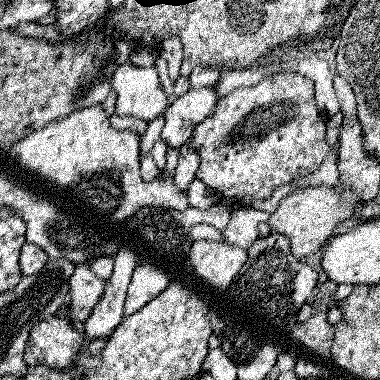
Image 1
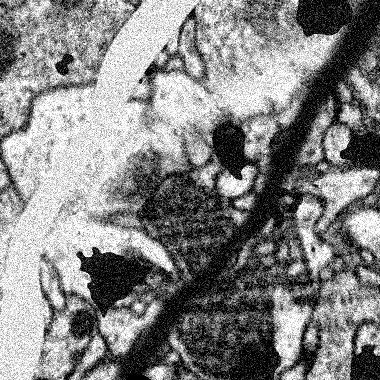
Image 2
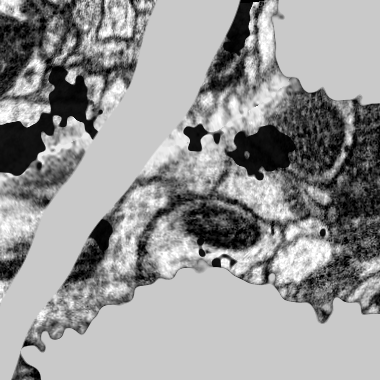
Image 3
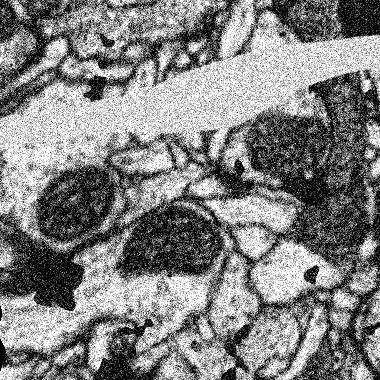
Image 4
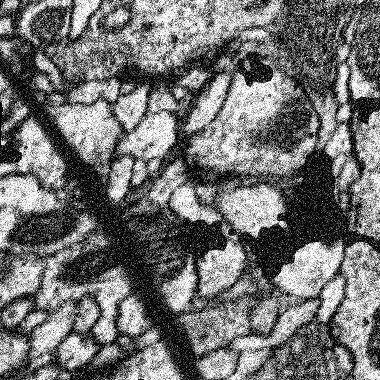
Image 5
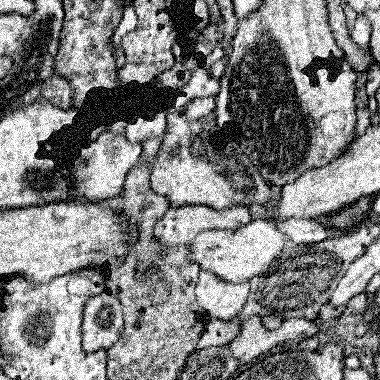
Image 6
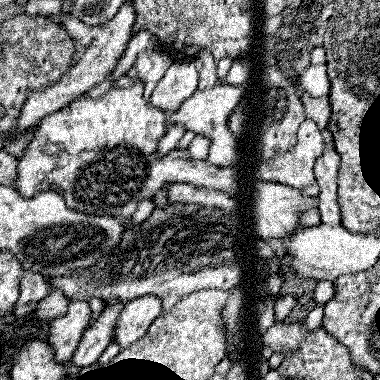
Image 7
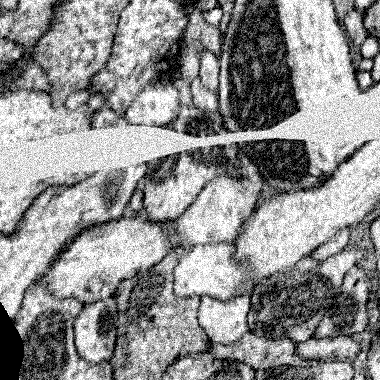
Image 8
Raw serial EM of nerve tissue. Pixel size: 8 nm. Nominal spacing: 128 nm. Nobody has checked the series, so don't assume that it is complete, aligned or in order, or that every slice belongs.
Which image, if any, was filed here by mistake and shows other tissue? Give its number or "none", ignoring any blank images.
none

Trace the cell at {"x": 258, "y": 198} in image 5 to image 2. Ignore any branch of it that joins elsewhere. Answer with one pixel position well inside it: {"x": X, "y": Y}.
{"x": 341, "y": 186}

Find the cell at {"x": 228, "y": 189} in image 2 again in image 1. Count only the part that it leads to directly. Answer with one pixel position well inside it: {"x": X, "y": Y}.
{"x": 189, "y": 161}

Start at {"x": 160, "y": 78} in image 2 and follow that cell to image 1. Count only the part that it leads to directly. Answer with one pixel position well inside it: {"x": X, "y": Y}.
{"x": 139, "y": 94}

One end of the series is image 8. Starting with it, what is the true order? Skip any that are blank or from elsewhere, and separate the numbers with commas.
8, 6, 3, 4, 5, 7, 1, 2

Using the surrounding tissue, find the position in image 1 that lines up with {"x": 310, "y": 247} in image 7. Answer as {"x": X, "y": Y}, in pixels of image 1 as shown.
{"x": 318, "y": 262}

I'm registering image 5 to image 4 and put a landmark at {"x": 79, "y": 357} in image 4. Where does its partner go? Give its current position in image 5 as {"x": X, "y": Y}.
{"x": 98, "y": 318}

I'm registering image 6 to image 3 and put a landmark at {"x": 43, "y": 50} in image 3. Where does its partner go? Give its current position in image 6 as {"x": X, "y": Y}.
{"x": 55, "y": 48}

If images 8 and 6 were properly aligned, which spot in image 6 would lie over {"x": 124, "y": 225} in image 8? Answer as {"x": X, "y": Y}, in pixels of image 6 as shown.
{"x": 121, "y": 206}

